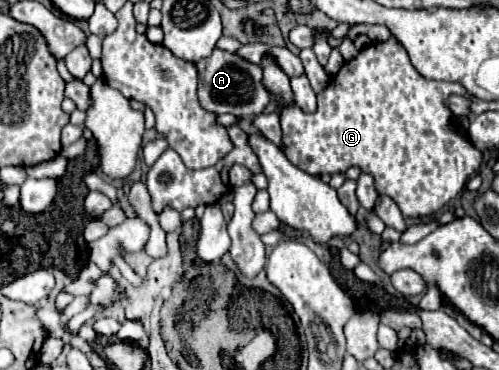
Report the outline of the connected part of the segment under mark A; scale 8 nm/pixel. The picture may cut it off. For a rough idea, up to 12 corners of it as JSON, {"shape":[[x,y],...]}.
{"shape":[[216,48],[196,62],[198,100],[214,114],[262,114],[262,68]]}

